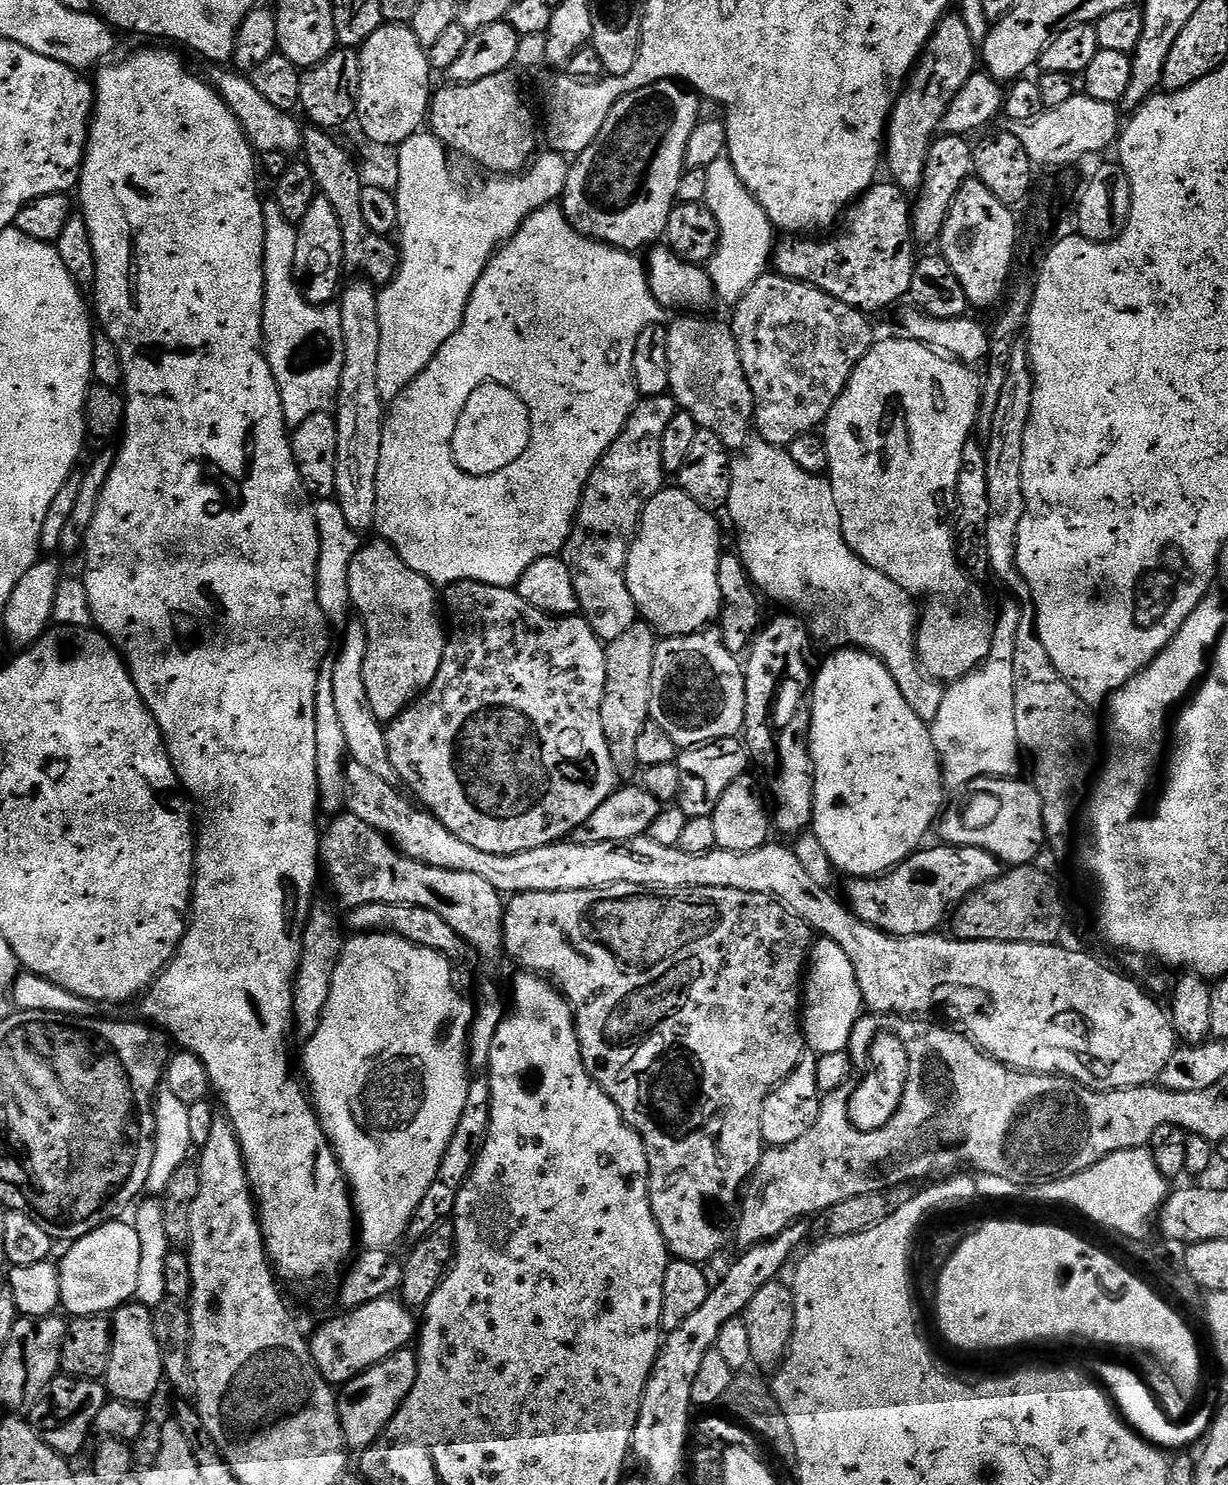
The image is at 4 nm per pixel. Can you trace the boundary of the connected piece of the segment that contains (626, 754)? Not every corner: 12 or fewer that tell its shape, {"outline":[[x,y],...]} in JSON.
{"outline":[[637,623],[606,648],[602,730],[617,765],[650,722],[658,636]]}

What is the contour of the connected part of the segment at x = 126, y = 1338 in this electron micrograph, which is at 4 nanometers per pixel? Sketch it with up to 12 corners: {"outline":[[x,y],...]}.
{"outline":[[115,1309],[111,1399],[144,1406],[165,1379],[153,1309]]}

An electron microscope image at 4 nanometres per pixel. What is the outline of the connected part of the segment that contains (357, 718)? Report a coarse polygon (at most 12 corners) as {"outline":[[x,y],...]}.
{"outline":[[344,632],[334,674],[334,710],[347,755],[387,757],[385,725],[368,705],[368,632]]}

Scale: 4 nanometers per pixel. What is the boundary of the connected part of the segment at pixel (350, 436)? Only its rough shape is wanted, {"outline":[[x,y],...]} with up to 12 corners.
{"outline":[[379,295],[338,300],[344,379],[336,494],[353,533],[373,531],[386,400]]}

